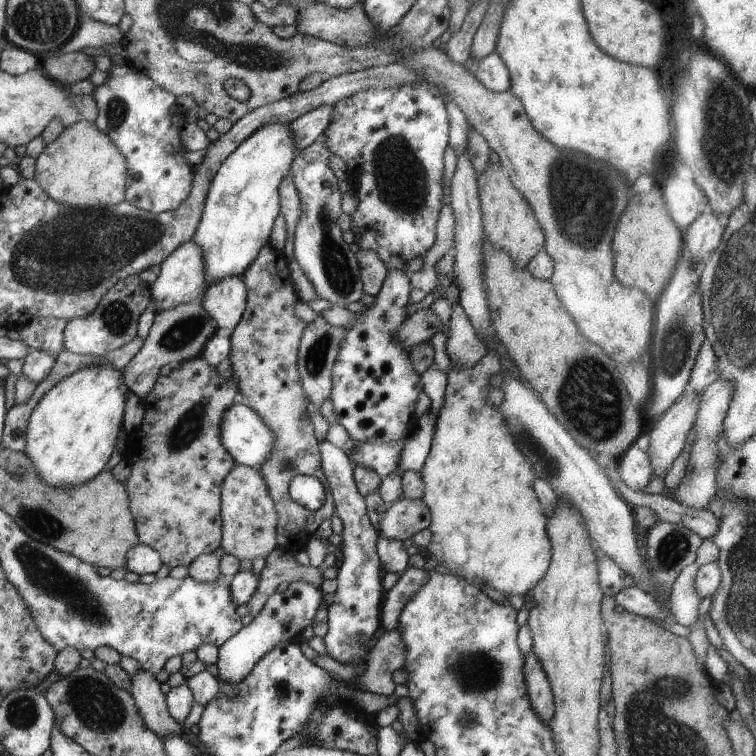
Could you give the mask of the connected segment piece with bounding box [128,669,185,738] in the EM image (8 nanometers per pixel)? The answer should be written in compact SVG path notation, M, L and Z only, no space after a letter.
M143 669L131 676L128 692L133 697L137 712L143 724L159 738L167 734L183 736L183 726L179 726L167 712L164 694L159 689L160 682L152 674Z

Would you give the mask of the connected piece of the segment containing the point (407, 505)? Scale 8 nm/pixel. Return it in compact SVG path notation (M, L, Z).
M400 498L391 504L379 518L376 532L378 538L402 541L423 528L428 528L429 522L431 522L429 508L422 499Z

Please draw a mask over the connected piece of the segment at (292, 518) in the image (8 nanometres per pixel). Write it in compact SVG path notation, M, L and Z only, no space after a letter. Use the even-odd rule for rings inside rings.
M269 243L263 244L255 260L243 270L241 276L246 286L246 303L229 337L231 352L230 379L237 386L242 400L271 430L273 444L271 453L257 466L263 476L267 492L277 512L275 524L276 546L296 553L304 549L310 536L325 518L335 512L332 492L321 468L318 442L313 424L305 406L305 394L297 370L297 351L305 322L297 320L293 306L298 301L290 281L287 252L277 251ZM307 474L317 478L324 490L324 501L317 509L306 509L291 500L288 484L297 475Z

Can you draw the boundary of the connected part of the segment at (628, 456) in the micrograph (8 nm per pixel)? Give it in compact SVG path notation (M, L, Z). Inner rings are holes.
M631 444L617 459L621 480L635 491L640 491L651 482L653 470L649 456Z

